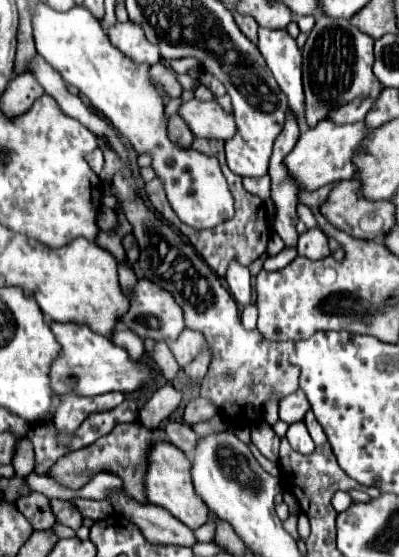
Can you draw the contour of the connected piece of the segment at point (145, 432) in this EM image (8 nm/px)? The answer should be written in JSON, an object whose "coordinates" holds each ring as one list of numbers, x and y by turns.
{"coordinates":[[126,422,126,424,116,424,114,430,102,438,98,438,94,444,84,446,80,450,74,450,66,456,62,456,48,472,48,476,56,478,62,486,68,486,72,490,82,488,88,480,92,480,94,474,98,472,110,472,118,478,122,478,124,482,124,492,128,492,128,496,132,500,138,500,140,504,146,504,148,498,144,494,144,474,146,474,146,466,148,466,148,450,156,444,156,442,166,442,168,436,162,428,158,430,148,430,146,426,142,426,140,422]]}

